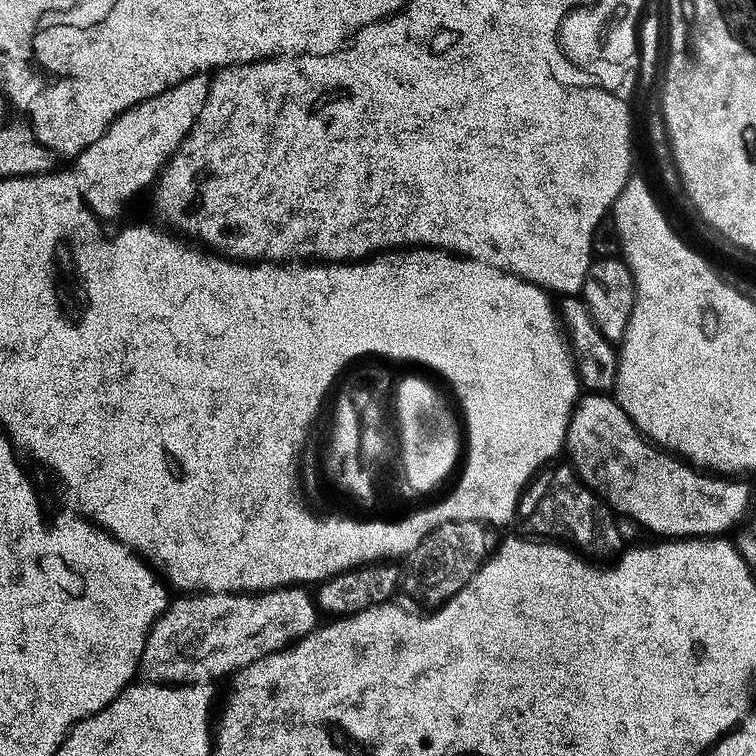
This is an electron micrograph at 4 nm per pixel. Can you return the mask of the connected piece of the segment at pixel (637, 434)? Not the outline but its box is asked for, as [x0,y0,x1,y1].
[567,394,752,538]

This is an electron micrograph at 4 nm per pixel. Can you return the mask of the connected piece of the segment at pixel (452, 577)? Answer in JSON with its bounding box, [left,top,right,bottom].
[407,522,494,606]

